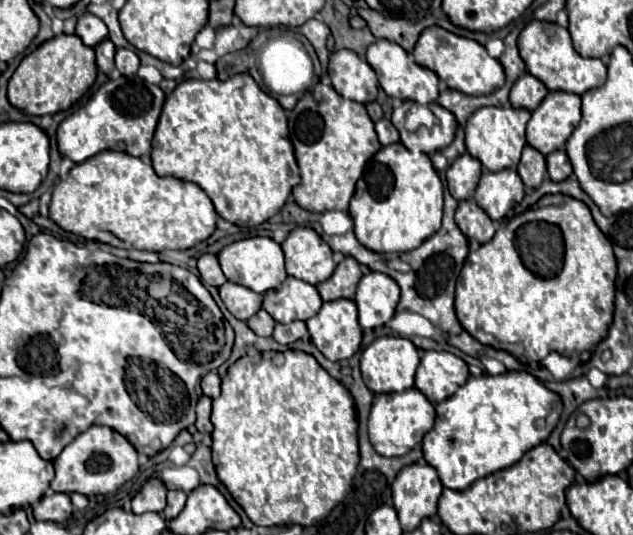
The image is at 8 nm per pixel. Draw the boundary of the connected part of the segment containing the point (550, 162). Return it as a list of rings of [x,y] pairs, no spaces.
[[[557,150],[557,152],[551,152],[547,158],[547,172],[549,172],[549,178],[553,182],[561,182],[561,180],[567,180],[573,172],[571,164],[569,164],[569,158],[565,156],[563,150]]]

